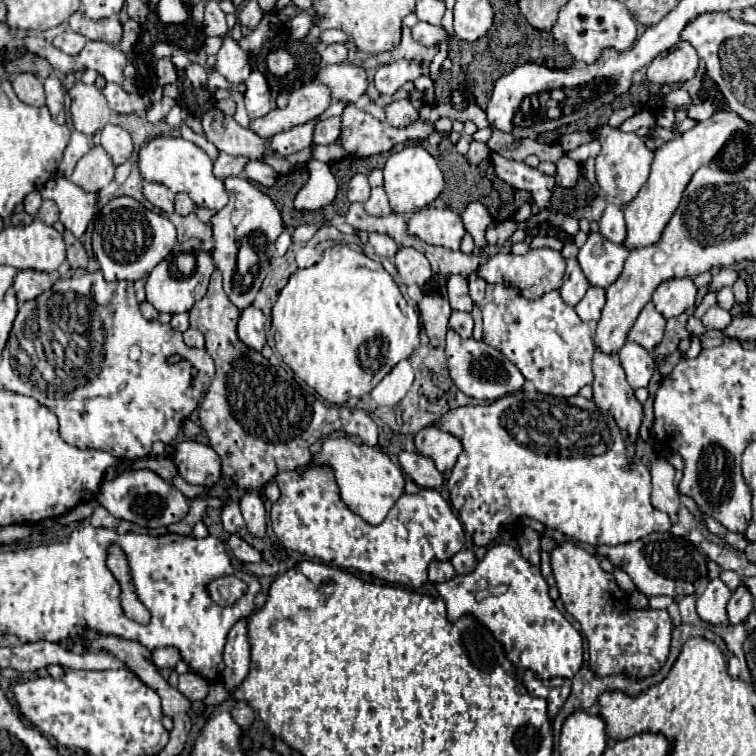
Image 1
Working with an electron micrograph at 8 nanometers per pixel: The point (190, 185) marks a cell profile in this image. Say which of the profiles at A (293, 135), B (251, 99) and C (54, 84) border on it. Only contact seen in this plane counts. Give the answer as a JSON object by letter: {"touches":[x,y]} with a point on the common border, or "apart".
{"A":"apart","B":"apart","C":"apart"}

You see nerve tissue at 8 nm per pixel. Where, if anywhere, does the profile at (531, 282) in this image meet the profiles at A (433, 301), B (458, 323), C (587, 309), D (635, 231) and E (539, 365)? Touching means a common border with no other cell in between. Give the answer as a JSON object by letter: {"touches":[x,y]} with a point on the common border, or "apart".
{"A":"apart","B":"apart","C":"apart","D":"apart","E":{"touches":[521,294]}}

